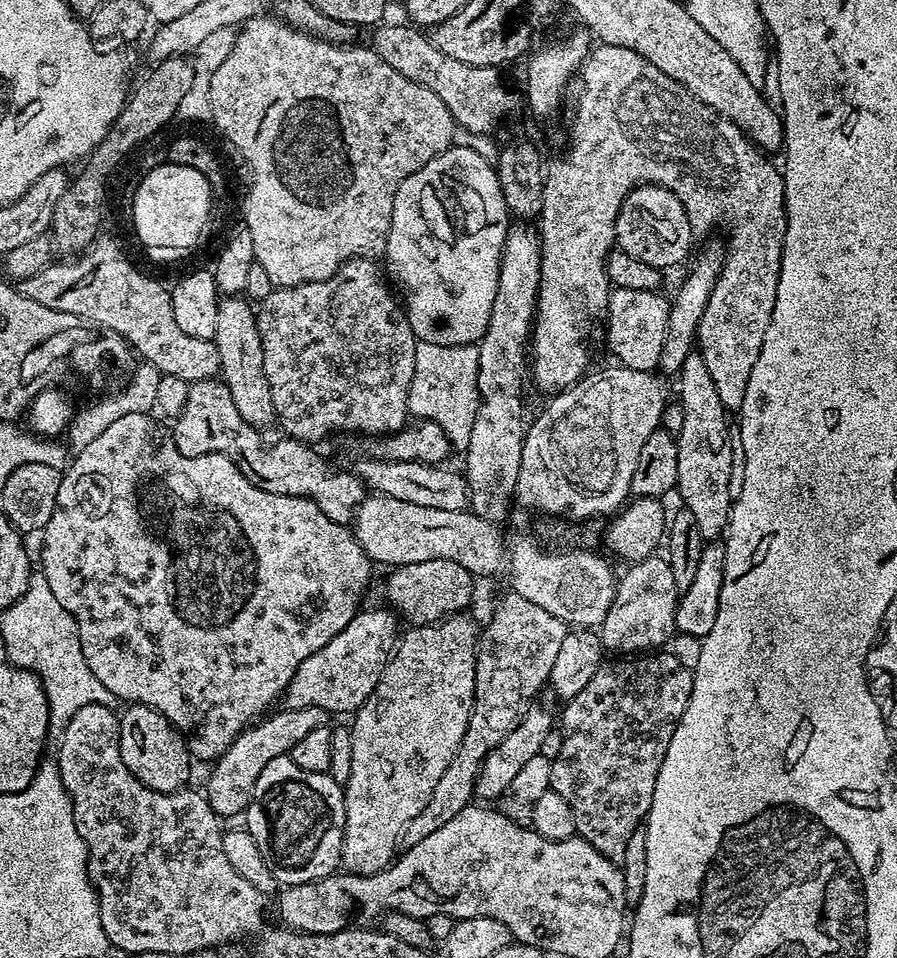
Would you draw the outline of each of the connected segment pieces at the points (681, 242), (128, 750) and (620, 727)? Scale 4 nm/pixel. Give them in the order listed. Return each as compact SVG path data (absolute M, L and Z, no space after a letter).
M641 184L624 199L616 219L614 239L626 254L634 254L634 258L661 270L669 270L685 259L684 264L694 248L694 233L682 202L678 202L670 190L659 188L657 184Z
M128 704L120 717L120 753L122 762L150 790L179 792L185 787L192 772L194 757L188 750L188 741L183 732L176 729L156 708L145 704Z
M660 650L655 654L636 654L631 658L608 658L598 666L598 670L594 670L594 678L590 678L590 682L586 682L586 686L582 686L582 690L578 690L578 694L574 694L574 698L563 705L564 717L561 720L559 717L558 724L564 733L564 741L562 750L558 750L556 759L552 761L551 791L562 794L562 798L570 802L570 810L574 814L576 823L576 835L590 842L590 846L594 846L594 850L598 850L598 854L602 854L607 860L619 862L626 851L630 836L634 834L636 828L645 823L650 806L654 802L654 786L658 782L658 770L666 758L670 738L674 738L676 723L682 718L692 697L692 673L693 669L689 665L687 668L678 657L671 656L668 650Z

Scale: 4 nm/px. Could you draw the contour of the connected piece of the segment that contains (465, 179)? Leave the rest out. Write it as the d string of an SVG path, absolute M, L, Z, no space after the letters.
M459 146L447 148L441 156L436 156L430 162L426 162L426 166L422 166L422 170L410 174L402 182L402 186L398 186L398 194L394 194L394 210L390 218L390 230L386 238L386 250L384 251L382 260L383 263L388 263L386 272L390 277L391 283L397 289L400 287L404 291L402 304L407 311L408 321L414 330L417 341L425 344L459 348L461 346L475 345L482 340L486 334L487 323L490 322L495 294L498 293L500 256L503 254L503 244L506 242L509 225L510 213L506 202L502 198L502 186L496 177L493 161L491 159L487 160L482 153L475 152L472 148L459 148Z

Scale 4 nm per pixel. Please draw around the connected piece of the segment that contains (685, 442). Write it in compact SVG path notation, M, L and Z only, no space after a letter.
M693 350L678 371L680 377L680 396L682 406L682 430L676 436L678 446L678 478L675 491L680 492L683 507L694 514L698 522L700 539L715 541L725 535L728 516L732 513L734 495L730 492L731 442L729 440L729 413L714 390L714 378L706 370L706 362L699 351Z

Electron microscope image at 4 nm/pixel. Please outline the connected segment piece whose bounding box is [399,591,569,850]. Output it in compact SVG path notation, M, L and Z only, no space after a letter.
M509 591L508 596L500 600L500 605L496 608L496 613L488 620L488 625L483 625L478 636L478 647L476 650L476 677L474 678L474 698L472 699L472 716L466 726L466 734L462 734L462 742L450 762L446 766L442 778L438 778L438 783L434 785L434 794L430 794L430 802L422 806L422 814L414 818L404 828L404 835L401 836L399 847L407 850L418 846L422 838L427 838L429 834L434 834L438 826L443 826L445 822L450 822L454 814L458 814L462 809L469 807L474 800L474 766L484 763L484 760L514 730L519 726L520 720L527 714L528 709L533 707L536 695L540 692L540 687L548 684L550 670L554 670L554 658L558 658L558 650L562 647L562 638L566 638L569 629L554 614L546 614L542 606L534 606L534 602L526 602L518 593Z

